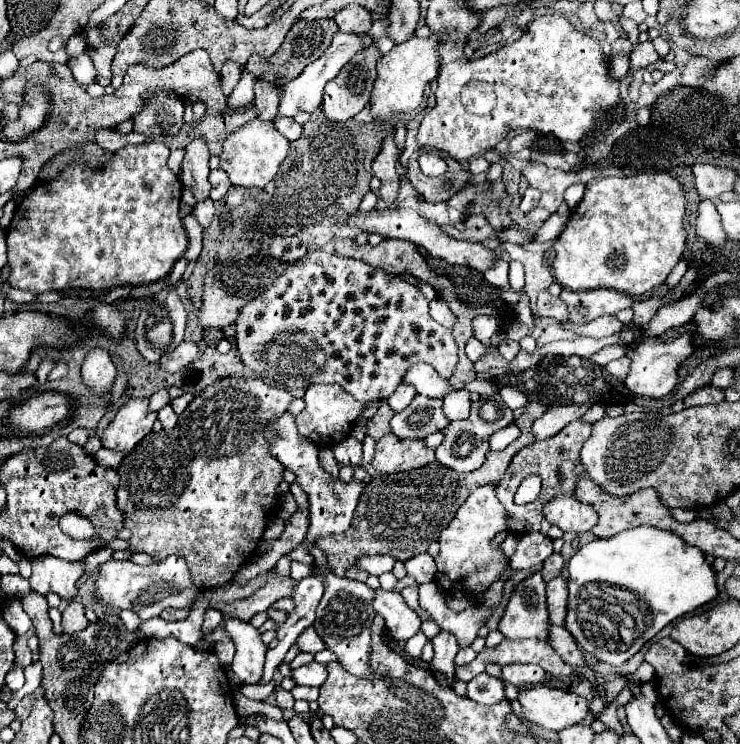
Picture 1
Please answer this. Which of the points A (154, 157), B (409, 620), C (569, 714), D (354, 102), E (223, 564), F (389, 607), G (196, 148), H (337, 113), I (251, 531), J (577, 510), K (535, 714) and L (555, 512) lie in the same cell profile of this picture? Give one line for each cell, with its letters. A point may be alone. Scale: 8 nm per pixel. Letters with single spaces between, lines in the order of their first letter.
A
B F
C K
D H
E I
G
J L

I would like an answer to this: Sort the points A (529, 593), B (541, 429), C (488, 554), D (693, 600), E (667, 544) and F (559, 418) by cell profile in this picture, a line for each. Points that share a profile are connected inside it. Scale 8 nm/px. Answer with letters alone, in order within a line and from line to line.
A
B F
C
D E

